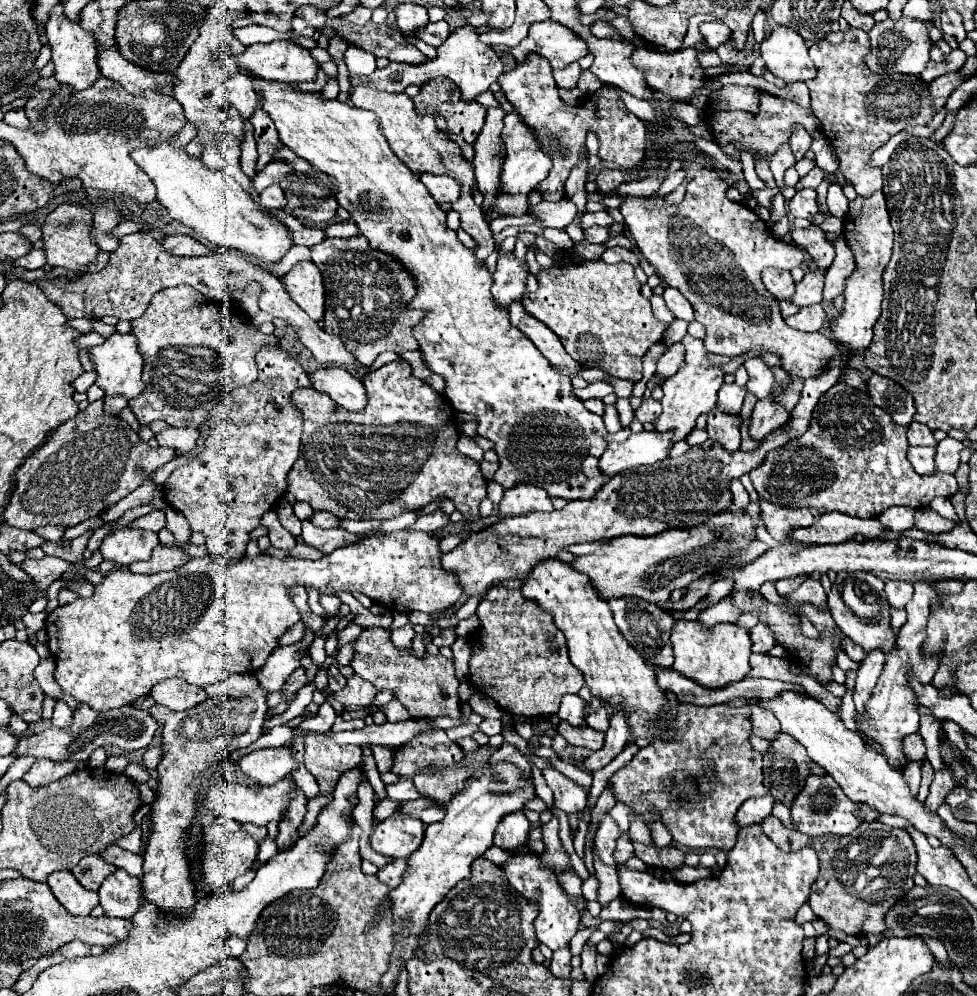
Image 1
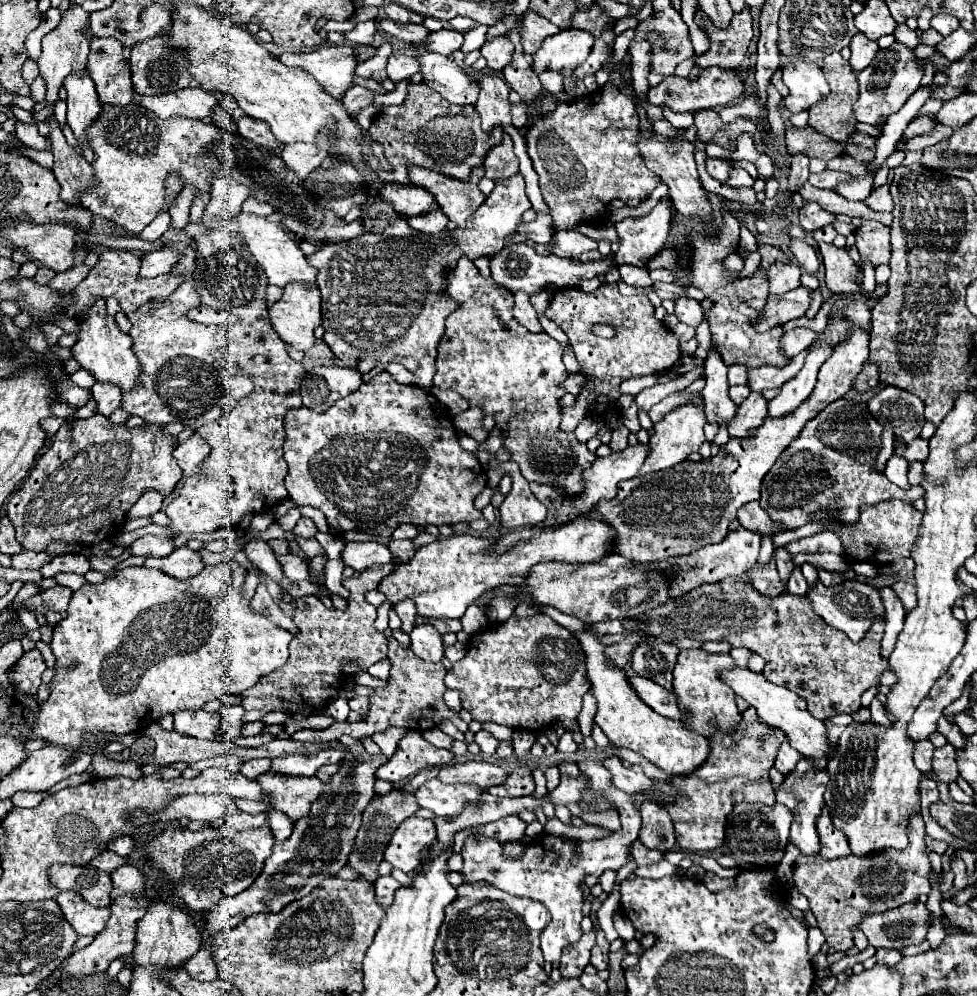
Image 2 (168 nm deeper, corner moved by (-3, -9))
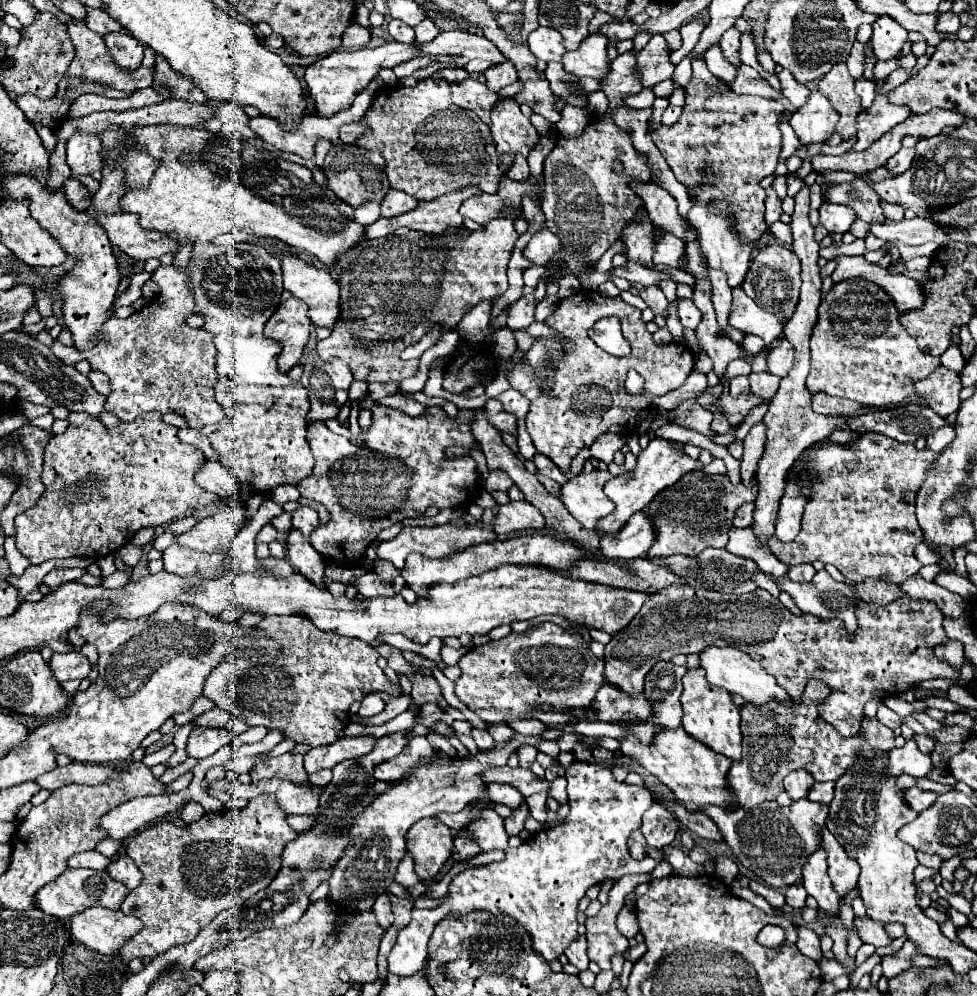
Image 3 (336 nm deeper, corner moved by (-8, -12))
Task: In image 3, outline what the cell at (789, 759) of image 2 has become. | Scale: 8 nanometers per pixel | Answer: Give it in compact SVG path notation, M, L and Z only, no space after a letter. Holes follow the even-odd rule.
M802 770L790 772L784 778L784 788L786 788L792 802L796 802L800 798L806 798L808 790L810 790L810 784L814 784L814 778L808 772L802 772Z

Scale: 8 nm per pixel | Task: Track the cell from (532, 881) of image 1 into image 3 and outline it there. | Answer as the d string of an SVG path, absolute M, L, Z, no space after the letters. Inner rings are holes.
M580 760L572 762L566 770L566 780L570 806L566 822L558 828L540 830L518 848L510 848L507 844L504 819L488 808L492 802L486 800L486 794L478 800L478 804L474 804L482 816L470 822L468 830L472 830L482 851L501 848L506 850L506 858L460 872L450 882L448 896L438 908L414 910L410 924L398 932L398 940L388 954L390 974L402 978L418 974L424 968L426 946L434 926L444 918L462 918L474 910L494 916L508 914L528 932L534 952L538 952L544 960L556 960L578 936L578 902L590 886L600 884L606 878L618 880L626 874L650 874L660 864L652 858L634 860L626 848L628 836L640 828L644 812L654 804L652 794L644 786L630 786L626 782L620 784L614 780L610 768Z

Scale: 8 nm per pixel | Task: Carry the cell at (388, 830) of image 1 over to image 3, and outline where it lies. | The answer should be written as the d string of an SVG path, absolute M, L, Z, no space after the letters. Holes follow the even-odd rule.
M422 818L414 824L414 828L410 828L408 852L414 856L414 870L420 880L430 882L440 872L440 868L446 864L452 850L454 850L454 832L444 822L436 818Z

